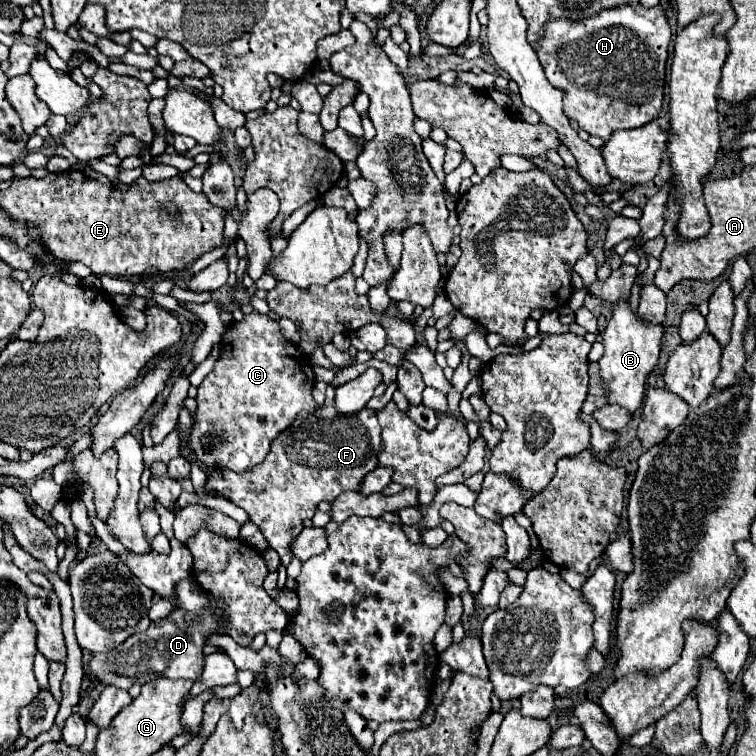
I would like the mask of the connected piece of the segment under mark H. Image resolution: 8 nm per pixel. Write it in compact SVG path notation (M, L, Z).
M623 5L617 9L605 9L595 17L583 21L555 19L545 25L539 37L537 57L543 65L545 77L557 89L565 89L563 111L569 119L577 121L589 135L597 135L603 141L617 129L635 129L653 121L663 105L665 85L665 61L671 41L671 29L661 7L645 9L641 5Z

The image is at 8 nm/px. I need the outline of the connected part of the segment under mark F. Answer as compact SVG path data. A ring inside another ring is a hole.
M327 387L323 409L305 411L283 431L267 453L265 461L251 471L213 471L207 479L207 491L217 491L225 499L245 509L251 521L261 529L267 543L279 553L283 565L289 565L291 539L303 529L303 521L315 515L319 501L333 501L347 489L357 489L367 471L377 467L379 423L375 411L361 409L357 415L339 415L333 407L335 387ZM301 457L301 461L291 459ZM223 473L223 475L221 475Z

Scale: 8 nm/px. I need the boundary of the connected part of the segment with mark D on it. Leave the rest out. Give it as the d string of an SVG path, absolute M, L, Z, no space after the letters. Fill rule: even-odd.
M173 609L165 619L153 621L145 633L131 635L117 649L93 653L87 665L87 673L103 685L113 685L119 689L129 689L133 683L143 685L157 677L193 681L203 669L201 647L205 645L205 637L215 633L215 627L217 623L209 613L205 613L201 619L199 615L191 615L189 611Z

